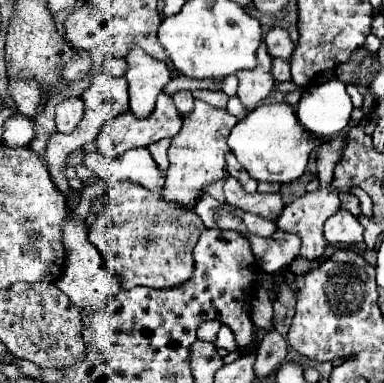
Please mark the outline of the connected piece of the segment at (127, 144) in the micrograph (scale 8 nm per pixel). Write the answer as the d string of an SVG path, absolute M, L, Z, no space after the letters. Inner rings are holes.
M161 91L159 97L157 97L157 105L155 105L155 109L153 109L153 113L151 113L149 117L139 119L139 117L135 117L135 113L127 111L127 113L123 113L123 115L115 117L115 121L109 121L109 123L101 129L101 133L99 133L99 137L97 137L97 149L99 149L99 153L103 153L107 159L115 161L115 159L117 159L119 155L123 155L127 149L149 147L151 143L155 143L155 141L159 141L159 139L175 137L175 135L179 133L179 129L181 129L179 111L175 109L171 97L169 97L165 91Z

